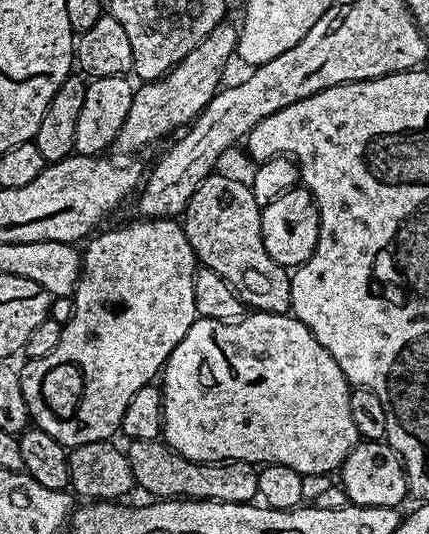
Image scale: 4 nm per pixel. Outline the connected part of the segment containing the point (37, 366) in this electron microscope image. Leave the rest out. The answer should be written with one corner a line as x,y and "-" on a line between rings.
138,219
135,222
135,225
126,225
123,229
110,229
107,233
99,232
85,242
87,245
82,253
82,272
78,278
76,292
73,294
74,314
72,319
68,319
68,323
62,326
60,343
56,343
56,348
50,354
35,361
27,360
26,366
21,366
20,369
22,390
31,422
48,435
52,435
52,439
67,447
110,441
113,433
117,434
121,430
124,411
128,411
128,403
132,403
132,395
136,395
136,391
140,391
142,385
151,384
161,374
162,367
172,355
176,343
180,343
180,339
188,335
188,327
192,327
192,323
198,317
196,295
192,292
192,285
194,273
199,269
200,262
194,256
192,243
188,243
186,232
182,230
181,224
174,219

